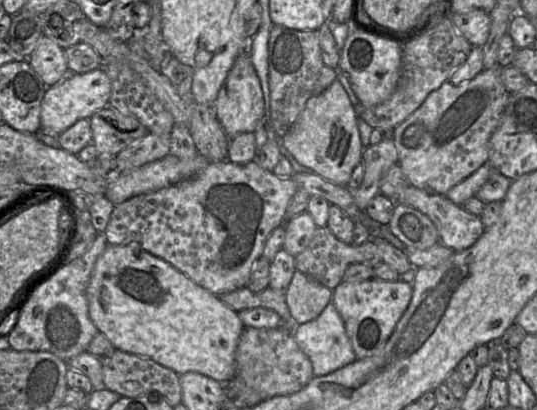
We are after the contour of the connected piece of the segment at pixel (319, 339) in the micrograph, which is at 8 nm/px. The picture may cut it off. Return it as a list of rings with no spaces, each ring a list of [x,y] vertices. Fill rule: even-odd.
[[[332,300],[314,320],[297,325],[293,322],[284,324],[290,326],[297,344],[310,359],[315,376],[327,375],[357,359],[352,343],[346,333],[345,324]]]

